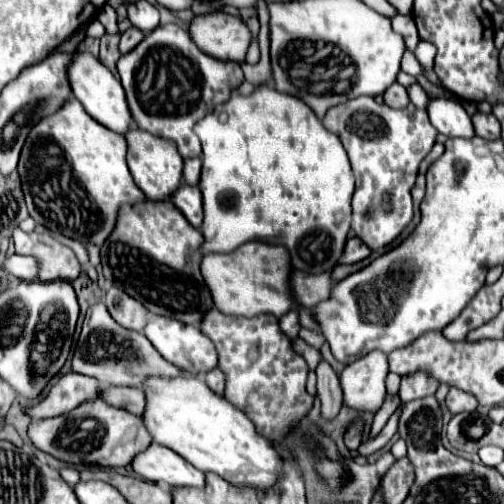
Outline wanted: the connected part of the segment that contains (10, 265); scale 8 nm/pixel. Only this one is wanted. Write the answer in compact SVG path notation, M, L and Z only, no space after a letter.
M11 254L11 256L5 256L3 270L9 272L11 276L15 276L15 278L21 278L21 280L35 280L35 276L37 276L37 262L31 256Z

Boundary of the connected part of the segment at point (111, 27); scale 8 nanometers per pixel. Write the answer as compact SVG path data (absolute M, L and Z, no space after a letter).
M105 4L103 8L99 8L99 14L97 14L97 20L105 26L107 32L117 32L117 12L115 8L111 8L109 4Z

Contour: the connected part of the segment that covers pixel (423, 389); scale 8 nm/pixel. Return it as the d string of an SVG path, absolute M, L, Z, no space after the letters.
M417 372L417 374L409 374L409 376L401 378L398 395L402 402L407 403L415 398L435 394L437 386L439 386L439 382L435 378L423 374L423 372Z

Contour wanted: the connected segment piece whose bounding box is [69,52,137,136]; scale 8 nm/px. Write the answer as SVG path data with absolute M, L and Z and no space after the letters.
M75 52L73 54L73 64L69 68L69 80L71 80L71 88L73 88L73 96L83 104L83 108L97 120L101 122L105 128L119 132L121 136L125 136L129 130L135 130L137 124L131 116L131 110L127 106L127 98L123 92L121 82L91 54L83 54L83 52Z

